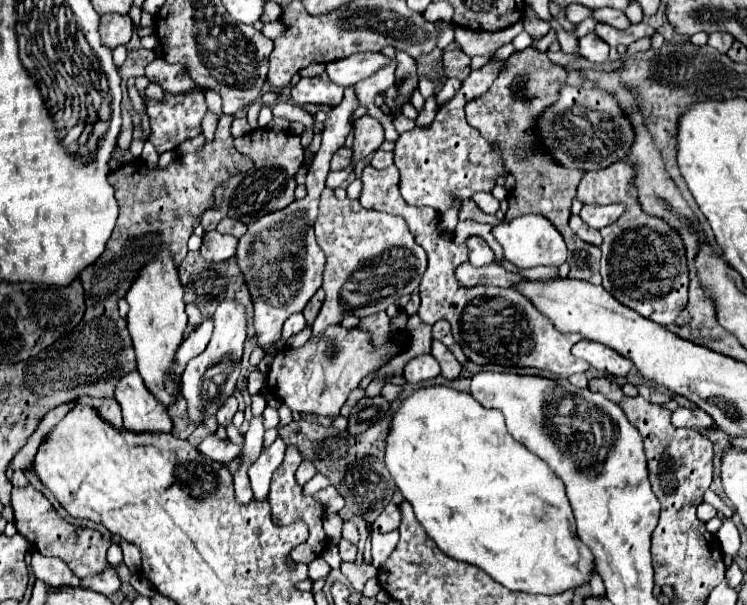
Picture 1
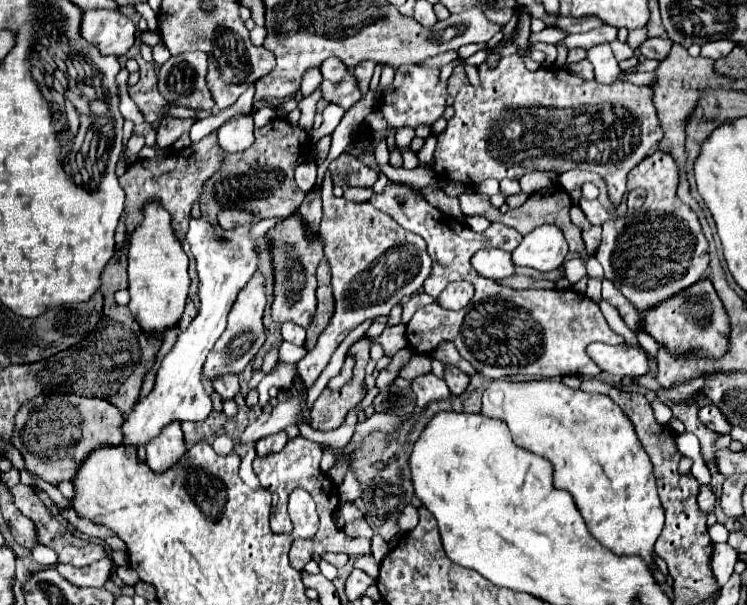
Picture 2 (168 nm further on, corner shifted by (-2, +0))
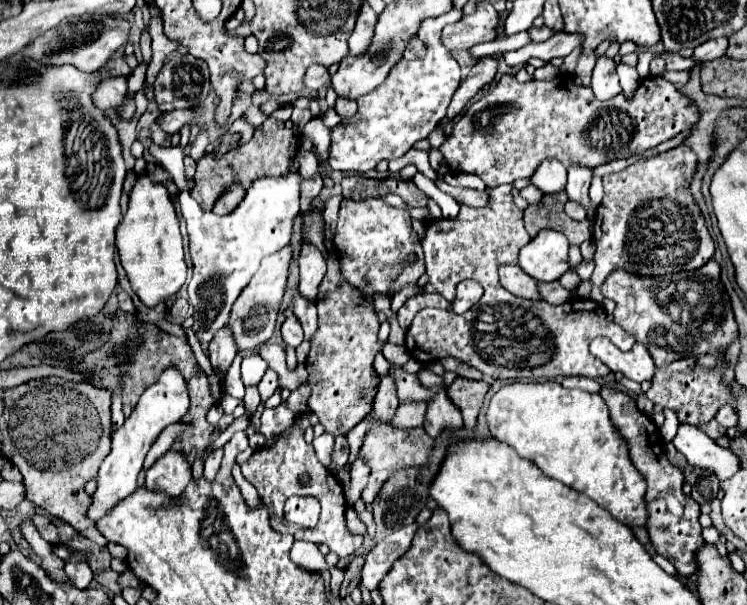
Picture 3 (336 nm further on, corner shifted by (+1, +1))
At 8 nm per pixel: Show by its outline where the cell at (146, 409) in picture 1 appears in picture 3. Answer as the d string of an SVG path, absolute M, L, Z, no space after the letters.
M178 452L164 454L146 472L146 488L160 490L170 498L178 498L186 490L190 480L192 472L188 468L188 460L184 460Z

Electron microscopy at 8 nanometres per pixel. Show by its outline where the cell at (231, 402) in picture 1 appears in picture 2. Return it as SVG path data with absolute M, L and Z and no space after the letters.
M223 375L223 377L215 379L213 381L213 387L215 387L215 391L219 393L219 397L223 401L235 399L235 395L239 393L239 381L237 381L235 375Z

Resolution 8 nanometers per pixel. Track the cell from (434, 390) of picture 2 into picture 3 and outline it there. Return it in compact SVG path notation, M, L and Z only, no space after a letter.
M446 390L438 392L432 402L428 402L428 414L424 422L424 430L432 436L438 438L440 432L444 430L460 430L464 426L460 410L450 402L446 396Z

